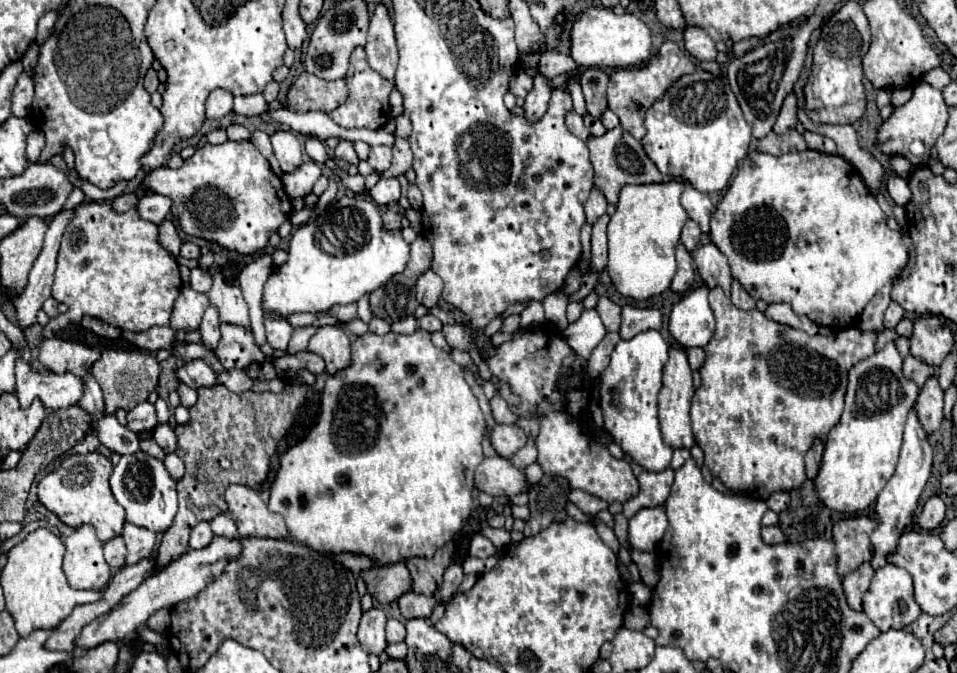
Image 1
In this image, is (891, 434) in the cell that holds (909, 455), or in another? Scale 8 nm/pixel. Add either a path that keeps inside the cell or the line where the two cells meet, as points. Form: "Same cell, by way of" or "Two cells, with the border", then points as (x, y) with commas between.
Two cells, with the border (873, 506), (882, 488), (884, 488), (886, 482), (890, 480), (896, 471), (907, 417), (913, 410)

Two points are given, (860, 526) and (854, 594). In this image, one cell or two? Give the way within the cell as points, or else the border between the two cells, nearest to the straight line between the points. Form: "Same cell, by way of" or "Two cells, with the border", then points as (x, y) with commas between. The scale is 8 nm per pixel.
Two cells, with the border (841, 577), (844, 577), (846, 574), (849, 574), (850, 572), (853, 572), (855, 569), (858, 569), (862, 564), (865, 564), (866, 562), (870, 563)

